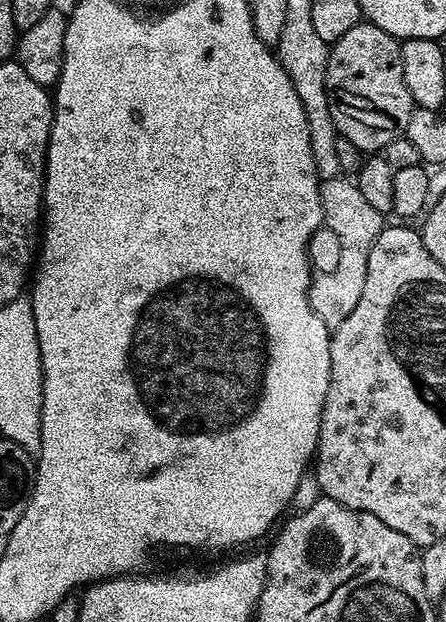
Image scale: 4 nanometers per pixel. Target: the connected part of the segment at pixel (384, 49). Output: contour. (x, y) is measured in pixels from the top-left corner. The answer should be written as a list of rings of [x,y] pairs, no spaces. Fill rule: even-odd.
[[[360,20],[356,26],[349,28],[341,40],[337,40],[327,52],[327,99],[333,124],[340,138],[357,144],[364,152],[379,152],[389,140],[404,137],[409,128],[409,116],[415,110],[415,102],[405,88],[405,76],[401,72],[400,39],[385,32],[370,20]]]

